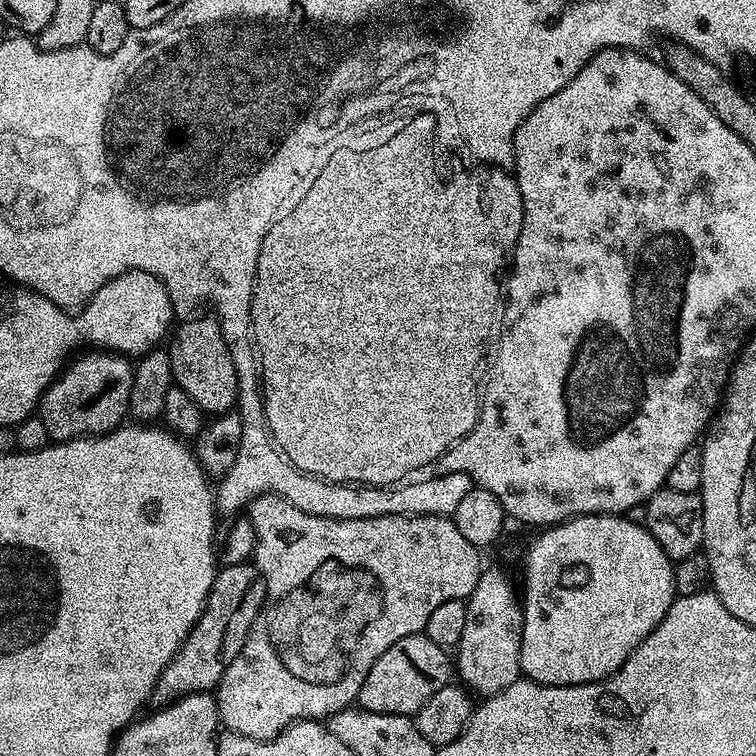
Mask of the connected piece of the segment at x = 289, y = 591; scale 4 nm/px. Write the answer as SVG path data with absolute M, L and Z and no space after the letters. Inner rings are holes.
M280 496L256 497L247 509L246 515L256 531L254 563L264 579L264 604L248 628L248 637L238 658L234 658L230 666L226 666L219 684L214 689L221 725L227 731L237 732L239 736L255 740L273 740L297 720L323 721L338 710L353 707L362 690L362 682L366 682L366 674L370 674L370 666L374 666L374 662L378 662L378 658L382 658L382 654L386 654L386 650L390 650L394 642L423 633L426 622L430 622L430 614L434 614L434 609L442 606L442 602L467 601L474 586L478 586L478 578L482 571L481 549L471 545L458 530L456 523L447 516L371 516L335 520L306 514L298 510L298 506L286 502Z

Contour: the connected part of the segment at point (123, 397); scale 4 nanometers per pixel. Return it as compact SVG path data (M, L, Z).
M119 354L92 355L96 356L73 359L44 391L38 405L38 415L42 422L46 422L49 441L104 436L125 423L129 415L133 365Z

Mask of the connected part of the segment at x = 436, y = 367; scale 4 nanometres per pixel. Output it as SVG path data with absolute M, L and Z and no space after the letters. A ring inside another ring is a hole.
M381 106L377 111L364 112L359 116L359 119L345 122L344 128L336 128L336 133L333 136L328 136L328 141L325 144L320 144L317 163L307 172L309 185L306 190L306 198L302 198L302 202L298 202L298 206L294 206L294 210L290 210L290 214L280 217L270 226L266 238L262 238L262 250L258 250L256 285L252 291L252 339L258 357L268 431L272 433L272 438L276 441L280 451L287 456L288 461L298 471L307 472L310 476L318 476L322 480L330 480L333 484L351 482L391 486L419 473L416 471L426 467L427 464L435 465L439 461L440 455L468 435L470 418L466 414L466 360L468 360L468 352L470 352L470 324L482 324L482 310L486 310L488 306L492 308L493 305L496 305L496 268L500 268L500 260L504 260L504 252L509 252L508 244L516 246L524 221L524 203L522 202L522 194L516 185L515 175L511 171L505 170L500 176L500 232L460 232L460 224L456 224L456 228L448 228L448 204L444 204L444 200L440 200L440 184L436 184L436 176L432 176L432 120L428 120L428 116L425 116L421 117L420 120L413 121L412 125L388 124L388 128L384 128L384 116L392 116L394 110L404 110L404 108Z

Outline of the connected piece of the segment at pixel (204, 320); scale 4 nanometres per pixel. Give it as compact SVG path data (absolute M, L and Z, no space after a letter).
M207 315L200 316L197 320L185 319L181 323L185 324L171 333L172 345L167 345L166 351L175 387L186 390L186 394L190 394L190 398L200 407L201 412L223 414L236 408L238 378L220 329L220 321L215 315Z

